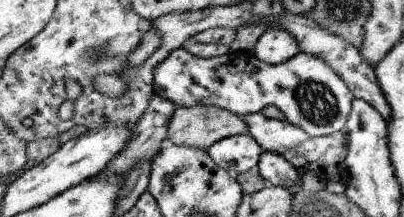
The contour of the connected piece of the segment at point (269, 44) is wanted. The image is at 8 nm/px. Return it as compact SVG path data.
M273 27L259 37L252 53L263 63L277 65L289 62L301 51L298 41L289 31L285 31L281 27Z

